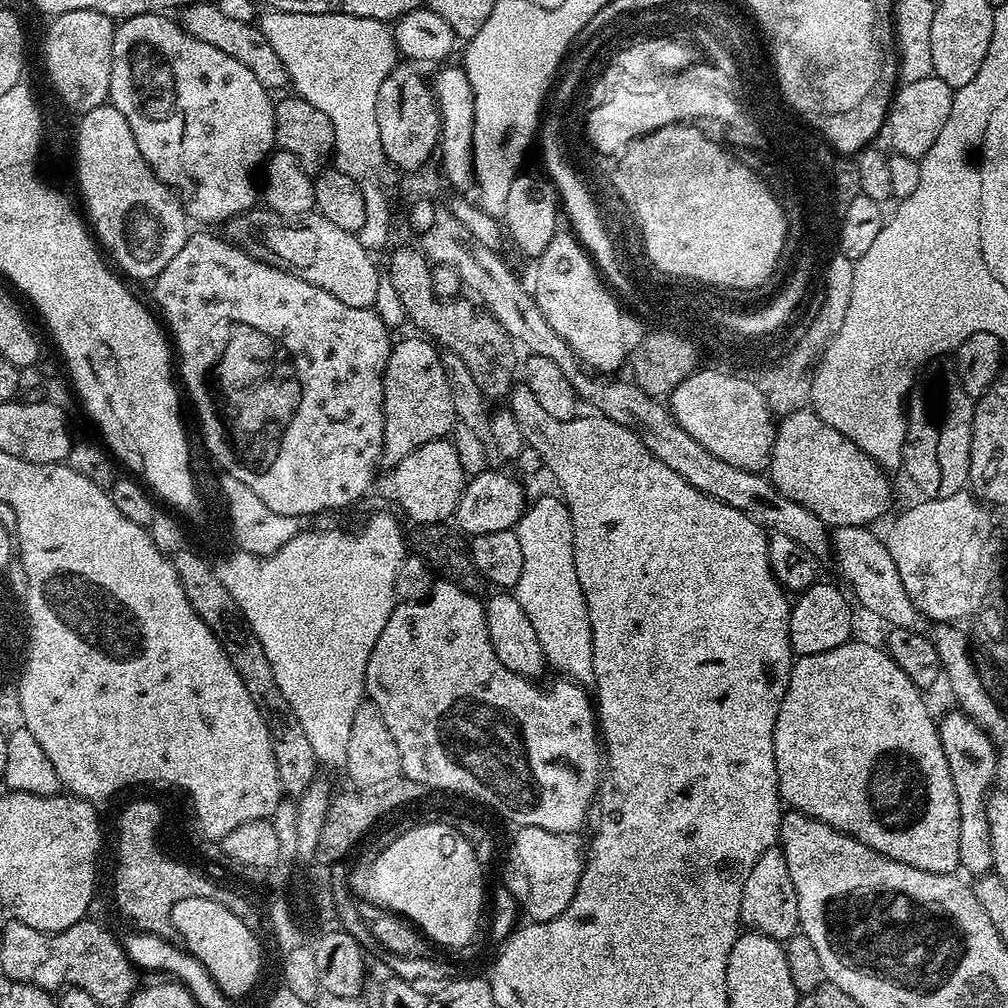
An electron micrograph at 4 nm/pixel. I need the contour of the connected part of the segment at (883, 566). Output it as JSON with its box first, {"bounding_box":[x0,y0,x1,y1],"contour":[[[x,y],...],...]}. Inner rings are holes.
{"bounding_box":[831,526,922,628],"contour":[[[846,526],[831,533],[834,564],[840,567],[842,575],[852,587],[851,595],[868,612],[873,612],[880,620],[885,620],[892,628],[916,628],[922,616],[916,611],[914,602],[907,594],[898,568],[890,556],[885,541],[872,533],[868,526]]]}

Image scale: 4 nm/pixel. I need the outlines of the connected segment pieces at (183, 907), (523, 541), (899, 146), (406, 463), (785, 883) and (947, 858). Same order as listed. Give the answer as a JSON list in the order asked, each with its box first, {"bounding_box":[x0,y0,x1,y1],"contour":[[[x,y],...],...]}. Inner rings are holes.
[{"bounding_box":[172,897,256,998],"contour":[[[209,897],[182,898],[172,908],[172,930],[184,939],[183,947],[206,968],[227,997],[244,998],[244,988],[256,976],[256,944],[246,926],[229,916],[226,908]]]},{"bounding_box":[514,495,596,686],"contour":[[[559,495],[556,496],[540,496],[536,501],[529,503],[522,518],[517,522],[514,529],[518,534],[518,542],[522,545],[522,578],[518,578],[514,589],[514,595],[518,603],[522,606],[522,610],[526,610],[526,618],[530,618],[530,623],[533,624],[535,632],[538,634],[538,642],[542,646],[542,654],[545,661],[549,665],[552,664],[564,676],[569,676],[576,684],[588,684],[588,686],[595,685],[596,675],[594,674],[594,646],[592,645],[592,627],[590,626],[590,614],[588,607],[584,601],[582,594],[582,586],[578,582],[578,574],[574,570],[574,542],[572,541],[572,515],[568,509],[567,504]]]},{"bounding_box":[886,74,954,160],"contour":[[[934,74],[909,84],[901,83],[895,89],[886,117],[886,133],[892,143],[891,151],[895,155],[909,156],[915,160],[924,157],[930,146],[934,146],[934,138],[938,138],[942,126],[946,126],[946,118],[950,118],[953,95],[954,89],[946,86],[946,82]]]},{"bounding_box":[391,439,466,524],"contour":[[[451,439],[431,440],[418,446],[418,450],[406,454],[402,462],[395,464],[391,472],[392,492],[412,522],[442,524],[453,519],[460,496],[464,493],[466,477]]]},{"bounding_box":[740,846,800,942],"contour":[[[773,846],[754,862],[754,870],[742,886],[740,903],[740,923],[745,929],[760,932],[772,940],[786,942],[797,935],[800,919],[798,918],[798,894],[794,890],[794,881],[790,879],[790,866],[786,866],[786,854],[780,847]]]},{"bounding_box":[774,638,960,874],"contour":[[[859,638],[838,646],[834,650],[826,650],[822,654],[801,656],[792,665],[790,682],[786,694],[780,703],[778,718],[774,726],[774,758],[780,783],[780,799],[789,809],[801,812],[803,816],[814,818],[834,830],[852,836],[862,842],[870,850],[890,858],[894,862],[902,862],[906,866],[914,866],[918,870],[926,870],[934,874],[952,874],[960,868],[958,858],[958,794],[954,790],[954,778],[950,778],[950,762],[946,758],[946,750],[942,750],[940,730],[937,721],[932,720],[932,712],[924,701],[925,693],[902,674],[883,647],[875,648],[872,644],[863,644]]]}]

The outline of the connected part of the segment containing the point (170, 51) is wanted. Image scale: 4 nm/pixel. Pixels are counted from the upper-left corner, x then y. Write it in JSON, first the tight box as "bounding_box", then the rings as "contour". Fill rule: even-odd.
{"bounding_box":[108,12,276,226],"contour":[[[147,12],[141,16],[132,16],[129,20],[119,21],[115,25],[116,33],[112,43],[112,69],[110,70],[108,95],[112,107],[124,115],[126,122],[130,122],[130,130],[134,130],[134,142],[138,142],[138,150],[142,150],[142,158],[146,158],[154,175],[175,192],[185,213],[193,221],[201,220],[204,223],[201,225],[212,226],[208,224],[216,223],[219,225],[221,222],[243,217],[249,211],[247,208],[258,200],[258,184],[257,181],[256,184],[252,181],[252,175],[255,172],[257,175],[258,169],[267,161],[276,142],[274,100],[273,97],[268,97],[271,96],[269,89],[264,88],[262,82],[258,82],[258,78],[254,78],[254,74],[250,74],[250,70],[246,70],[246,66],[242,66],[242,62],[238,62],[238,58],[230,58],[230,54],[222,54],[222,50],[194,38],[189,32],[184,31],[173,17],[171,20],[168,16],[171,15]]]}

